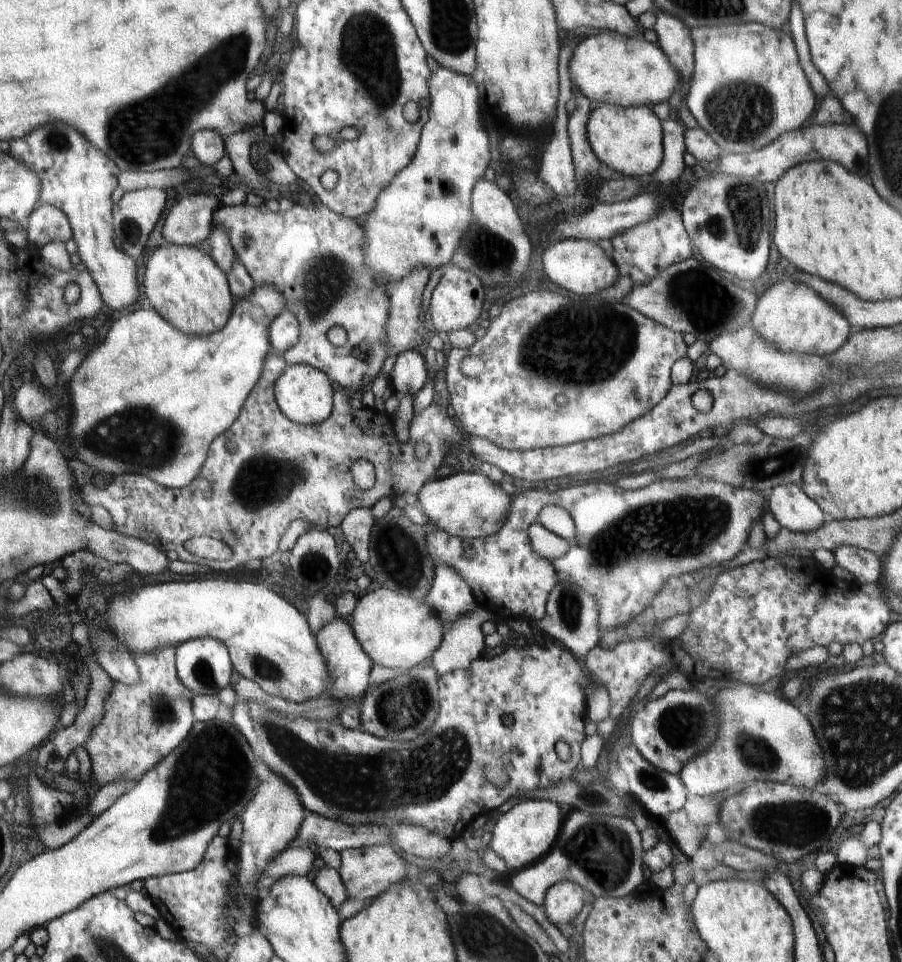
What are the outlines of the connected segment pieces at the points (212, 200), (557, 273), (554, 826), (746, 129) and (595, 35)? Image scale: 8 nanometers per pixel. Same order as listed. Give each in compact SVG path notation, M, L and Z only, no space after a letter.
M204 191L182 197L179 202L169 208L164 222L162 238L166 245L188 245L199 247L204 243L213 229L213 212L220 206L220 201L214 195L207 195Z
M563 239L550 244L542 256L542 263L551 281L574 294L596 295L596 292L615 284L614 280L619 276L614 262L606 256L604 249L586 239Z
M526 799L510 808L502 815L498 815L494 829L488 835L486 842L490 850L504 858L508 870L519 871L520 868L536 863L536 860L550 850L550 846L557 840L560 826L562 826L562 812L556 802L546 799Z
M738 23L728 26L711 26L711 27L693 27L690 29L692 40L694 42L694 65L693 75L689 82L689 89L686 96L686 106L690 109L692 116L696 118L696 122L704 132L719 146L720 154L748 154L749 152L763 149L777 141L786 133L802 128L802 124L806 120L812 118L814 110L816 110L816 92L814 92L812 84L810 84L807 76L804 76L804 67L800 68L798 64L798 56L796 56L795 42L788 34L780 32L780 29L769 27L760 23Z
M592 31L592 34L580 36L573 48L572 57L568 64L572 90L577 89L591 100L593 108L600 104L637 107L655 105L670 100L678 85L680 72L676 70L668 55L656 43L651 43L642 37L627 37L616 31Z

